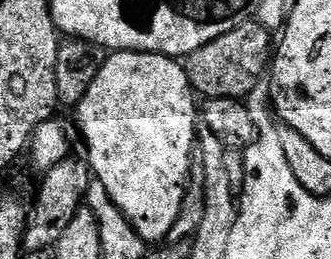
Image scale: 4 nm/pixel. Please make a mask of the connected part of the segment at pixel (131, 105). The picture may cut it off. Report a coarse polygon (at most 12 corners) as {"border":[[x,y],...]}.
{"border":[[112,52],[77,106],[85,161],[145,243],[181,215],[197,94]]}

